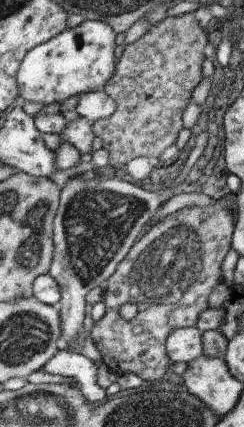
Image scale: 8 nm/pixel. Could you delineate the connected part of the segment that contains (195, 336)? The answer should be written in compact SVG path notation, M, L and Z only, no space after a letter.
M193 327L173 329L165 339L165 351L172 363L193 361L202 354L203 331Z

